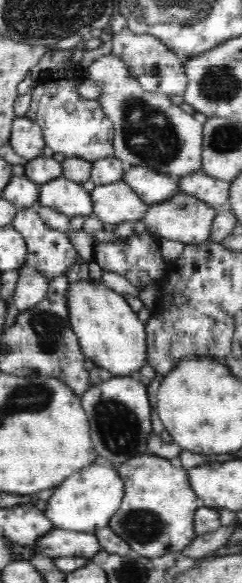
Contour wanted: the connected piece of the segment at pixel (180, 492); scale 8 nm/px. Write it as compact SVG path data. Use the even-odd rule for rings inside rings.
M144 454L142 457L130 457L130 460L118 468L125 483L125 497L120 508L110 520L109 528L130 545L132 551L146 558L158 558L164 554L181 551L197 536L195 514L202 503L189 482L189 472L185 468L174 466L169 459Z

